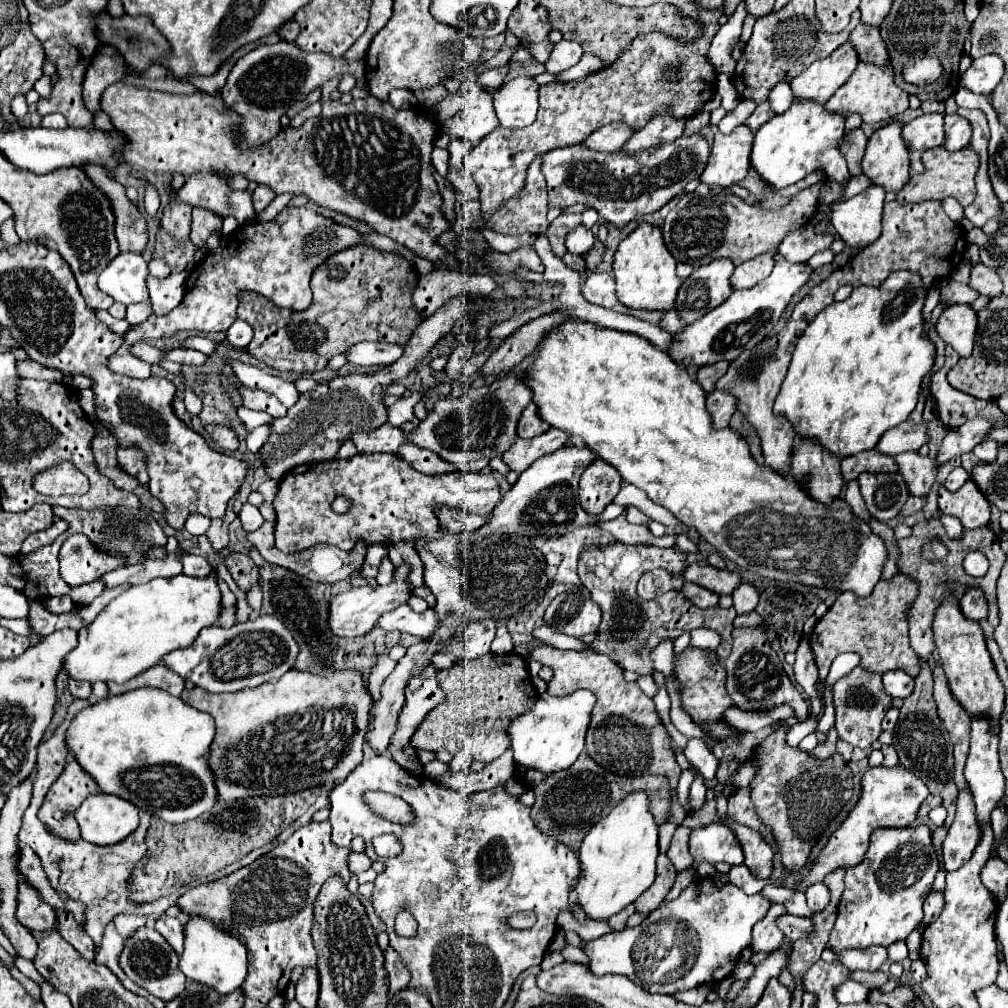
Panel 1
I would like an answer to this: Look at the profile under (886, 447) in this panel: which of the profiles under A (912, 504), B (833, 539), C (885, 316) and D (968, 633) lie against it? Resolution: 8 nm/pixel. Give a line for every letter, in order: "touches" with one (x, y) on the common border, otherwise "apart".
A: apart
B: apart
C: touches (891, 428)
D: apart

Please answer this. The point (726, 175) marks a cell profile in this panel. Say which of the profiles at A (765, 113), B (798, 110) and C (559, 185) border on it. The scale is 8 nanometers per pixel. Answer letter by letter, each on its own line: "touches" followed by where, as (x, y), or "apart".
A: touches (749, 127)
B: touches (751, 150)
C: touches (706, 163)

